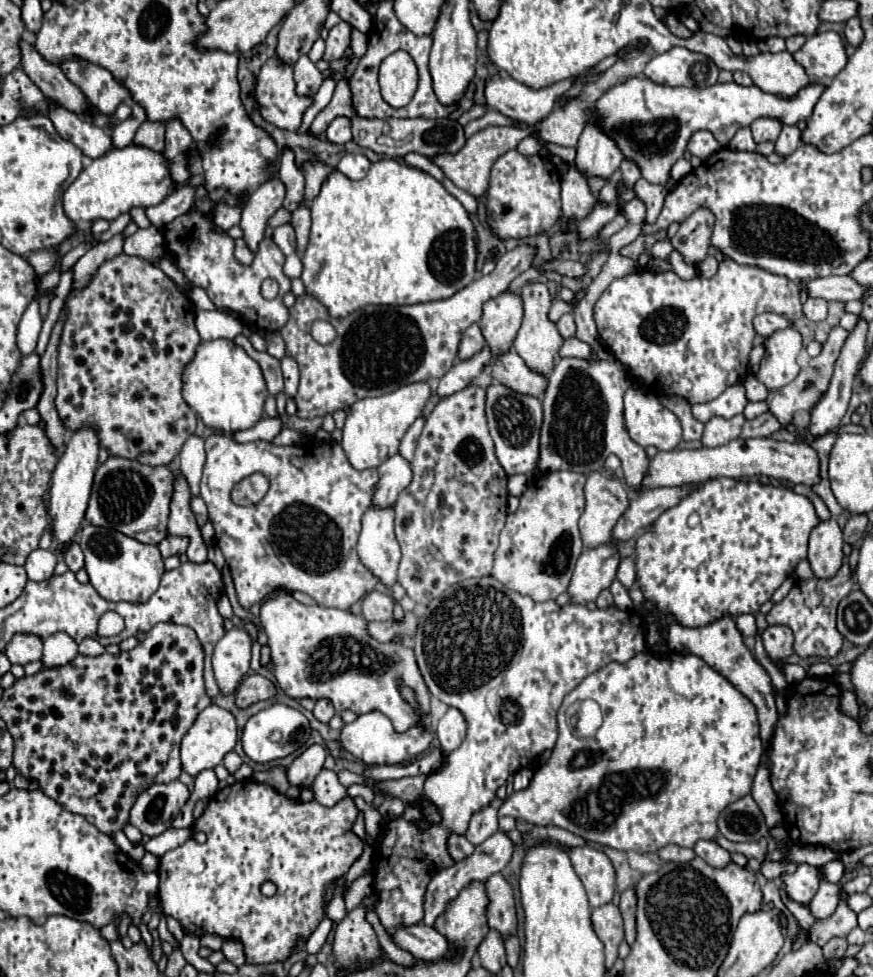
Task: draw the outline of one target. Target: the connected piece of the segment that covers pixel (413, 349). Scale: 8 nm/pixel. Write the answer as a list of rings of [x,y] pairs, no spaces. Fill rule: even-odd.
[[[527,244],[517,246],[515,250],[505,252],[497,260],[497,266],[495,266],[495,270],[491,274],[479,276],[477,280],[473,280],[469,286],[465,286],[463,290],[459,290],[451,298],[425,302],[425,304],[413,304],[413,306],[365,306],[361,310],[355,310],[353,314],[347,314],[345,318],[331,318],[329,312],[325,310],[325,306],[317,298],[313,298],[309,294],[297,296],[295,304],[289,308],[287,324],[279,330],[283,340],[285,340],[285,354],[291,356],[297,362],[299,374],[301,374],[299,392],[295,396],[297,416],[315,418],[315,416],[333,414],[335,410],[347,410],[353,402],[357,402],[361,398],[381,396],[381,394],[393,392],[393,390],[405,386],[405,384],[411,384],[411,382],[425,382],[425,380],[431,380],[431,378],[441,378],[457,360],[457,348],[459,348],[463,332],[473,322],[479,322],[483,304],[487,300],[499,296],[501,292],[505,292],[507,286],[521,272],[531,268],[533,254],[535,254],[535,250],[531,246],[527,246]],[[315,320],[329,320],[335,326],[337,338],[331,344],[321,346],[319,342],[315,342],[311,338],[311,322],[315,322]]]

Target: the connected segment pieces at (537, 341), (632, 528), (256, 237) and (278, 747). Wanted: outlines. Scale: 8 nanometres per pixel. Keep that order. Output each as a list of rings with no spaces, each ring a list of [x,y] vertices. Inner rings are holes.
[[[533,282],[533,284],[527,284],[521,290],[521,298],[523,298],[523,304],[525,304],[525,316],[523,316],[523,324],[521,324],[519,332],[517,332],[517,338],[513,340],[513,348],[533,372],[549,376],[549,372],[555,366],[555,360],[559,356],[559,348],[563,344],[561,334],[557,332],[555,324],[547,316],[549,308],[551,308],[551,294],[549,294],[545,284]]]
[[[673,486],[673,488],[657,488],[647,490],[629,500],[625,514],[613,526],[613,540],[631,540],[637,534],[651,526],[661,512],[675,506],[685,494],[689,494],[695,486]]]
[[[271,178],[261,184],[247,200],[241,216],[241,230],[247,248],[255,254],[261,238],[265,238],[265,228],[269,218],[281,208],[285,198],[285,186],[279,178]]]
[[[271,704],[269,708],[257,712],[255,716],[251,716],[243,728],[241,734],[241,744],[243,744],[243,752],[257,764],[267,764],[279,758],[285,758],[289,754],[293,754],[297,748],[301,748],[311,736],[311,726],[309,720],[295,708],[285,706],[285,704]],[[279,732],[279,740],[271,740],[271,736]]]

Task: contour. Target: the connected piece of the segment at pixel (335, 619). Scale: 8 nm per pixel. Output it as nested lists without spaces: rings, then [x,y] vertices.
[[[275,590],[269,592],[261,604],[259,620],[269,638],[277,686],[289,698],[327,698],[337,712],[353,710],[355,714],[365,714],[379,710],[393,722],[397,732],[405,732],[419,720],[419,712],[413,710],[397,690],[397,678],[403,678],[403,682],[417,692],[421,712],[429,712],[429,690],[417,668],[413,650],[403,644],[381,644],[373,640],[361,616],[349,610],[305,606],[289,592]]]

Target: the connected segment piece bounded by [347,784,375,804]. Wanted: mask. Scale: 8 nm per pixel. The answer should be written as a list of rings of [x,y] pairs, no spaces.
[[[353,784],[353,786],[349,786],[347,792],[349,792],[349,794],[357,794],[357,796],[361,796],[361,798],[365,798],[369,804],[373,804],[375,794],[373,794],[373,790],[371,790],[369,786],[365,786],[365,784]]]

